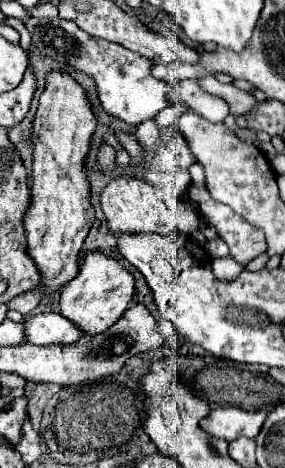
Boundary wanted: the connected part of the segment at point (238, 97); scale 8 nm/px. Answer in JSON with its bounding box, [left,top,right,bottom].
[200,76,258,116]

